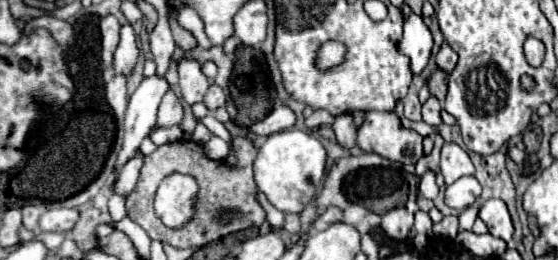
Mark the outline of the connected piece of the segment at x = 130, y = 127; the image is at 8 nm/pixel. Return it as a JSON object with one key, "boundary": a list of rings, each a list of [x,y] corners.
{"boundary":[[[151,76],[151,78],[145,78],[131,94],[129,106],[125,112],[125,128],[123,128],[125,136],[115,162],[115,174],[119,174],[125,162],[137,152],[143,138],[149,136],[151,128],[157,122],[159,102],[167,90],[169,90],[169,84],[165,78]]]}

